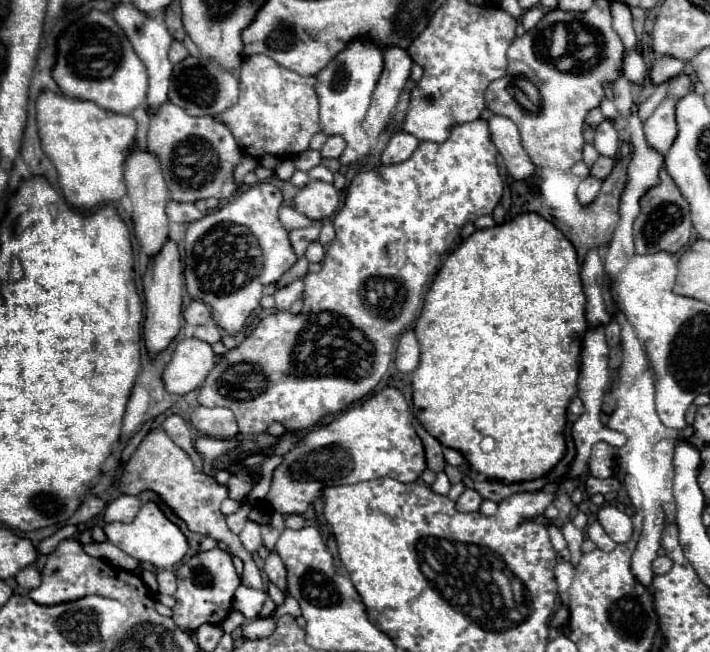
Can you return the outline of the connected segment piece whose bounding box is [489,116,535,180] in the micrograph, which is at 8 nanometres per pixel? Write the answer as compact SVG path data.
M491 116L489 118L489 130L491 130L491 138L497 146L497 150L501 152L507 172L511 174L513 180L525 180L529 178L527 172L535 170L531 158L527 156L527 152L523 150L521 144L521 136L519 130L515 126L515 122L511 122L505 116Z

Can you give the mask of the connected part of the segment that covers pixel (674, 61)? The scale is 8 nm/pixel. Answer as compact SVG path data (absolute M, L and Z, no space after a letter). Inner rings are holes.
M659 56L655 60L655 64L651 66L649 70L649 78L653 84L661 84L661 82L667 82L669 78L675 78L679 76L683 70L685 70L685 62L679 60L679 58L671 58L671 56Z

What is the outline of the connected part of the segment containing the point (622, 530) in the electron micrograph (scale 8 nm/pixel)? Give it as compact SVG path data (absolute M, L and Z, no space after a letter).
M603 506L599 510L599 524L617 544L631 540L631 532L633 532L631 518L625 512L617 510L615 506Z

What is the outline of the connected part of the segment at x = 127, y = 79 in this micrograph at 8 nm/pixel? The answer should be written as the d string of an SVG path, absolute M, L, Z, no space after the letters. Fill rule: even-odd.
M91 10L85 18L67 28L59 40L59 58L53 68L53 78L67 98L89 100L103 110L123 116L143 106L147 96L147 70L143 62L111 14L99 10Z

